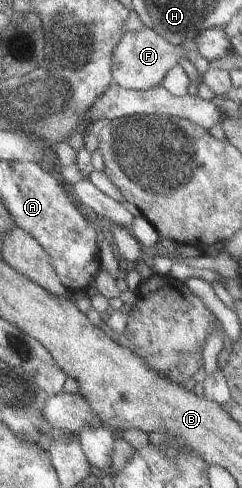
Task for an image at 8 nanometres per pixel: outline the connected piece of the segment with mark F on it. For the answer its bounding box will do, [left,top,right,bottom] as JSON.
[111,27,186,90]

